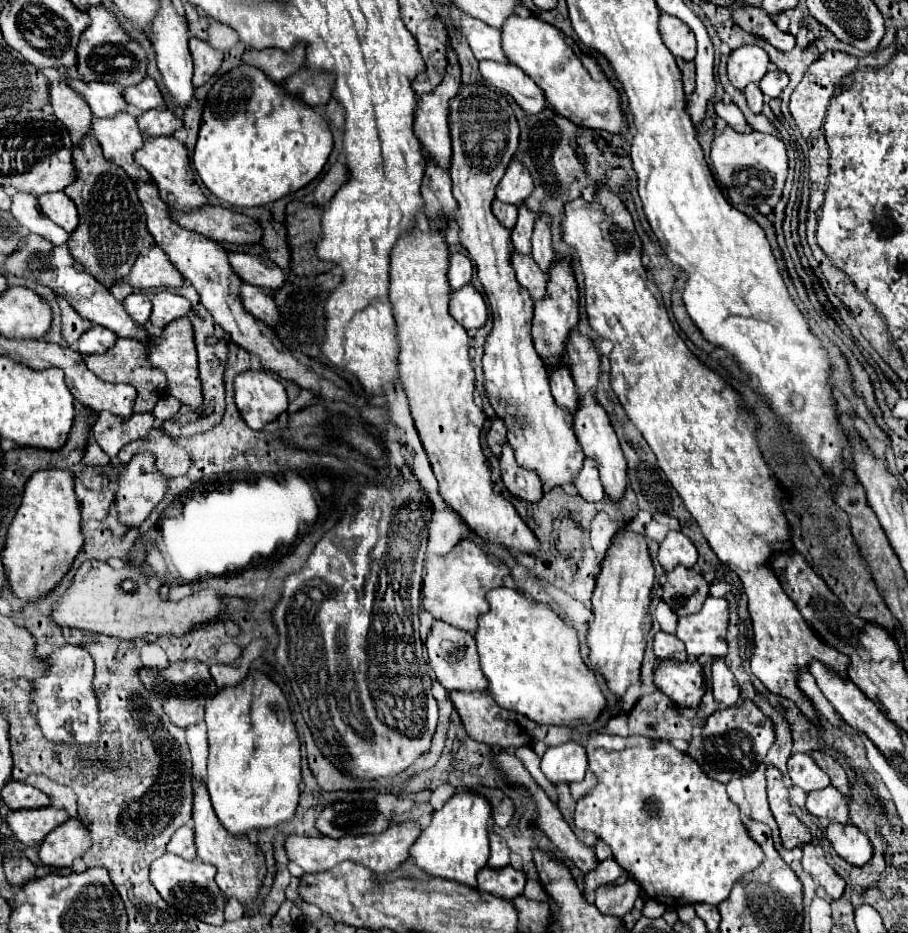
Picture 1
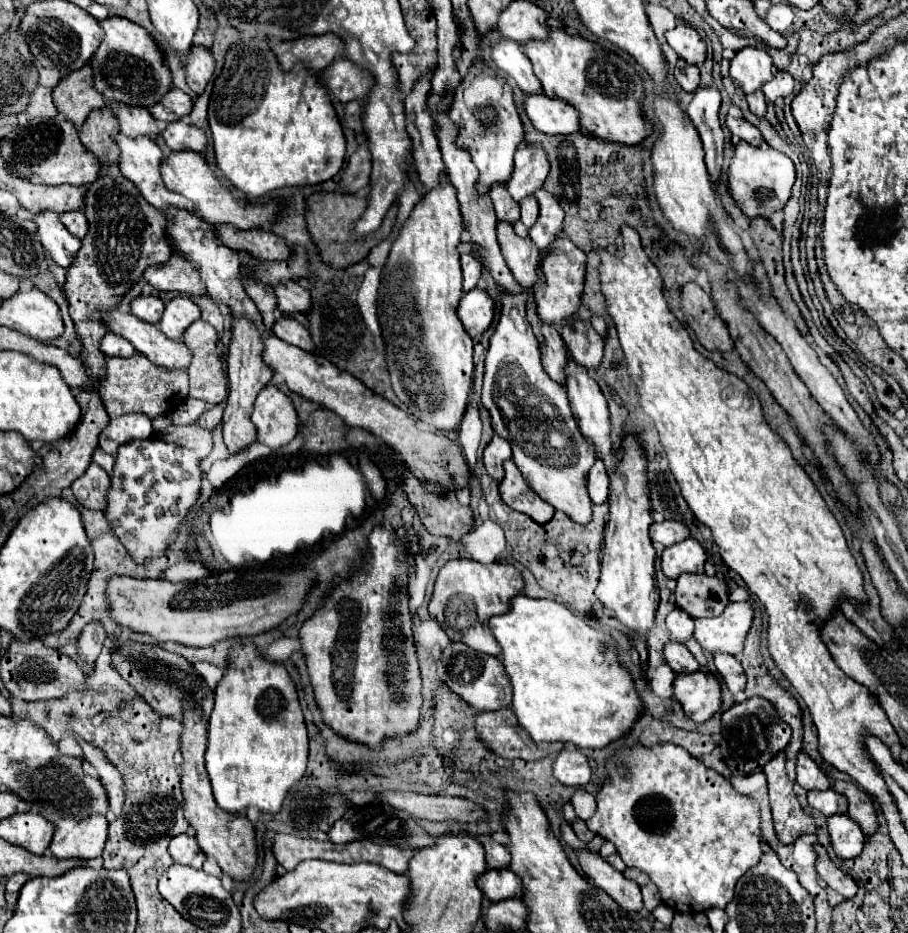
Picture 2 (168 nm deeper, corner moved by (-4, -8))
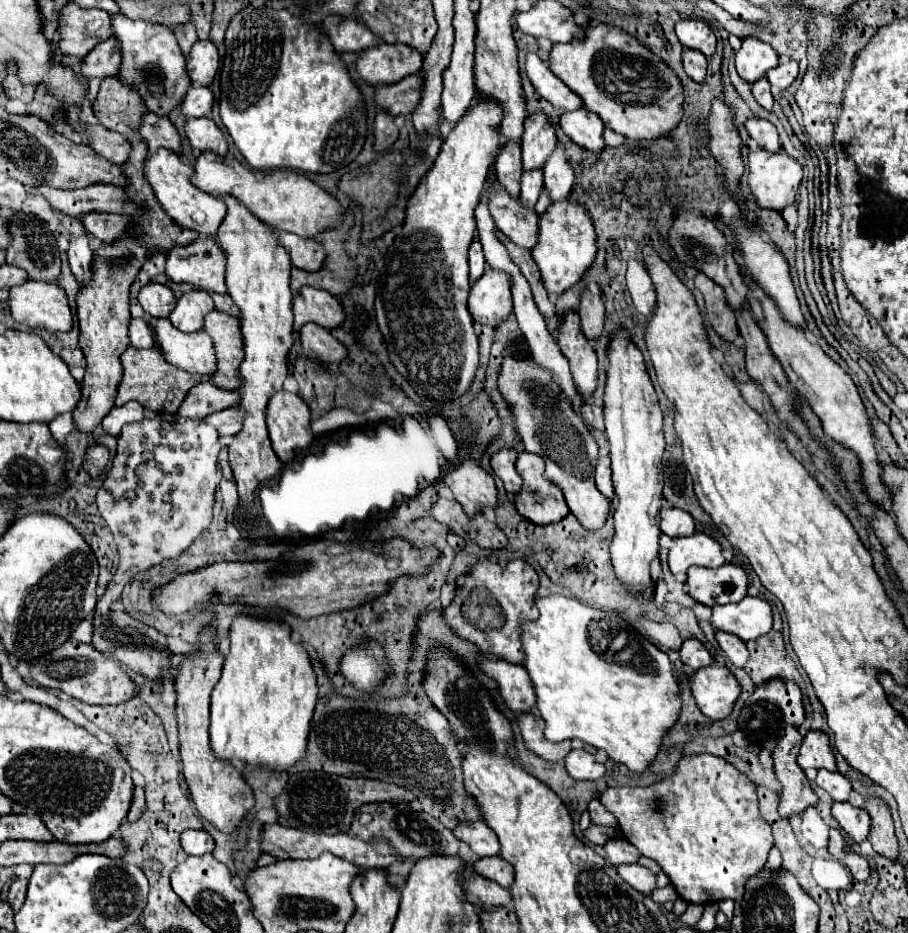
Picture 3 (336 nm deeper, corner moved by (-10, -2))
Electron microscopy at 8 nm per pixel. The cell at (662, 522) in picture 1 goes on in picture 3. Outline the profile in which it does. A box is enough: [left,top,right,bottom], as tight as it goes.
[660,509,694,537]

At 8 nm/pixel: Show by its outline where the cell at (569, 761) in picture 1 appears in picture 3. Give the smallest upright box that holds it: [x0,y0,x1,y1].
[564,749,606,781]

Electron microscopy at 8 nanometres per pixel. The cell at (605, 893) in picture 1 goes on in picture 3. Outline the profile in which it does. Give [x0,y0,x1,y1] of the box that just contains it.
[616,863,656,895]

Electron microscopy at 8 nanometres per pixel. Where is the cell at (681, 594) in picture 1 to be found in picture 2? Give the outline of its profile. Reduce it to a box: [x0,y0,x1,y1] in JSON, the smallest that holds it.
[676,573,728,619]

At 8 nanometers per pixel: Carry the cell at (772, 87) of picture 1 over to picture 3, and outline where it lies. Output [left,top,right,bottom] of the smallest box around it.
[766,61,798,89]

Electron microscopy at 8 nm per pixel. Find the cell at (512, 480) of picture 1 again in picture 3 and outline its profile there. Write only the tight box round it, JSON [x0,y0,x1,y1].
[516,451,570,525]

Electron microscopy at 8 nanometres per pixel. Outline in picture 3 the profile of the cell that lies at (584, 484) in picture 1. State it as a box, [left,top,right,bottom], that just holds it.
[596,457,614,499]

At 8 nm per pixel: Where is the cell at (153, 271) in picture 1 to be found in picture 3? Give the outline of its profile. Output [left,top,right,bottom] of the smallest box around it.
[166,237,226,293]

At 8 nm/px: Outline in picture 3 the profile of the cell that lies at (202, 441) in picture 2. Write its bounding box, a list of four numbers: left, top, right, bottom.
[206,407,244,437]

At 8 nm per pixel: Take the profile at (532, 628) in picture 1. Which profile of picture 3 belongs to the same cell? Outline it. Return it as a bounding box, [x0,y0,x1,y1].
[520,595,682,773]

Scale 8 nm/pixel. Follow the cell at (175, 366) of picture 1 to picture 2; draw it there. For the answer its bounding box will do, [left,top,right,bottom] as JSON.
[182,319,228,405]

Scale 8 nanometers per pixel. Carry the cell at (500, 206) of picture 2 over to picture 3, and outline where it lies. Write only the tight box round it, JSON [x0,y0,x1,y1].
[496,143,522,197]

